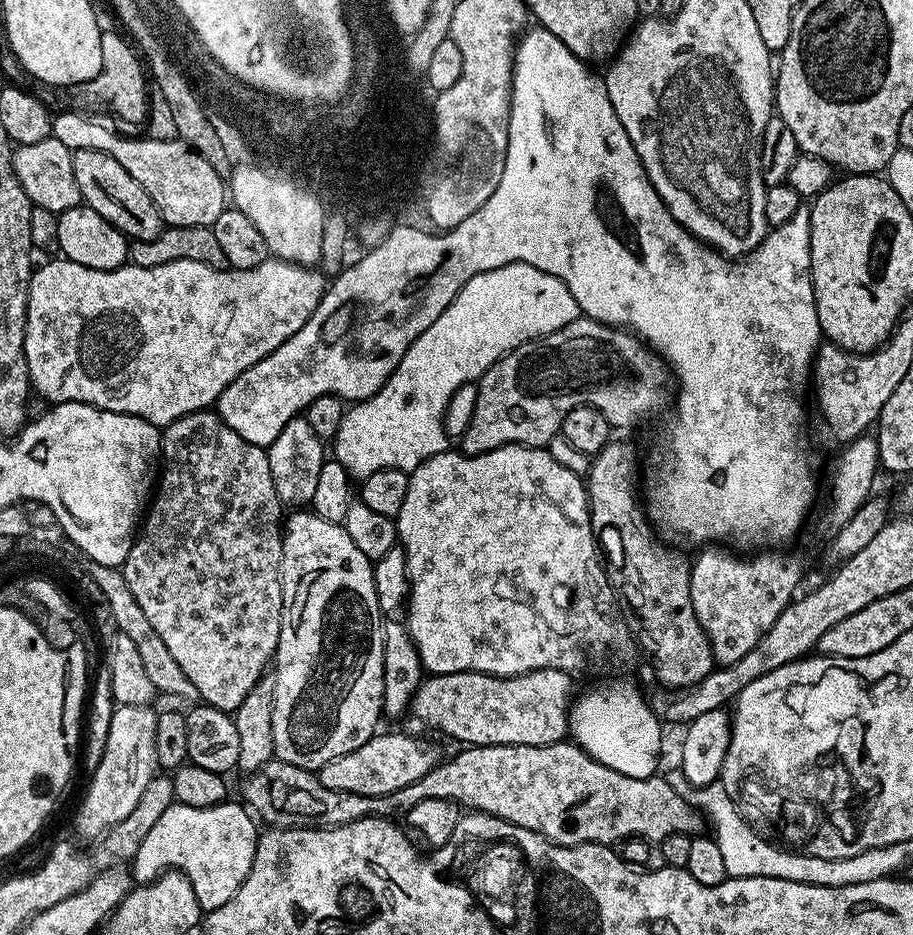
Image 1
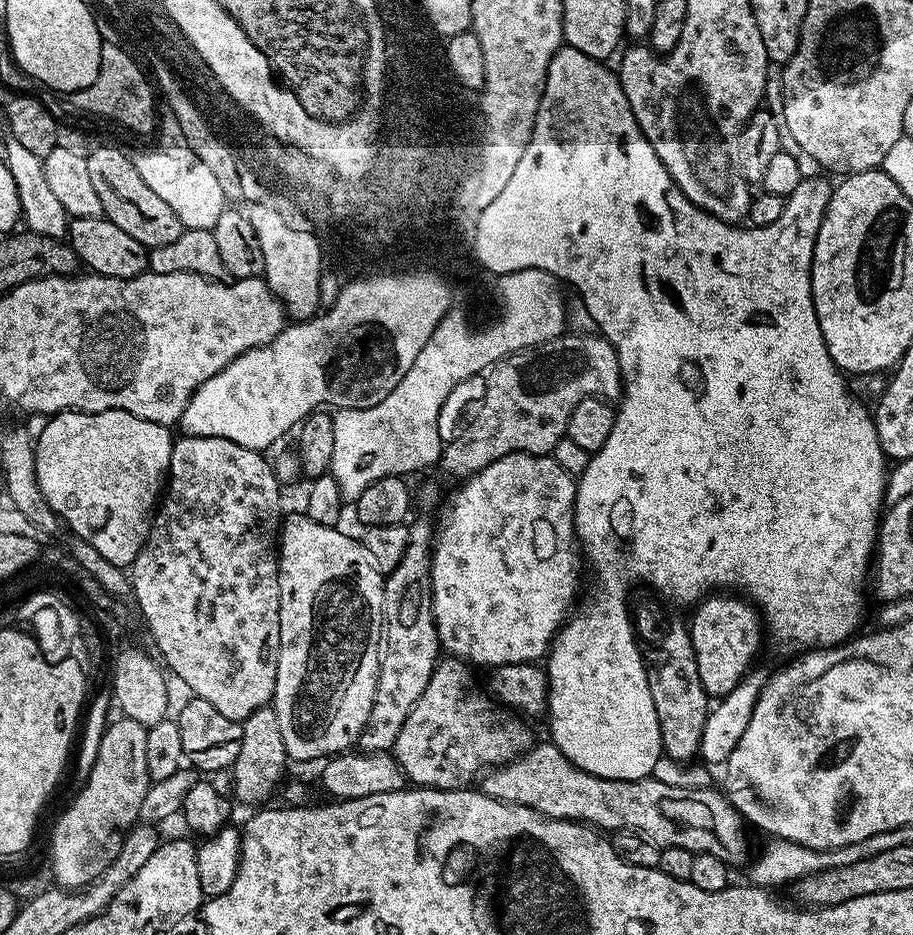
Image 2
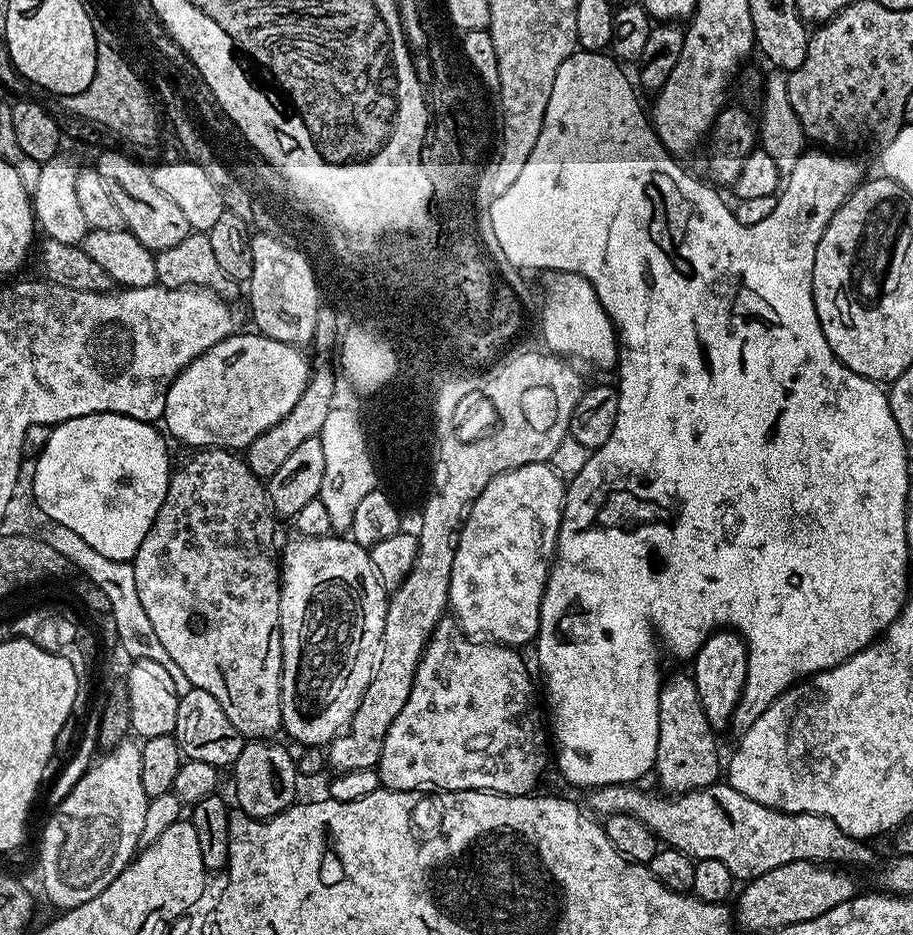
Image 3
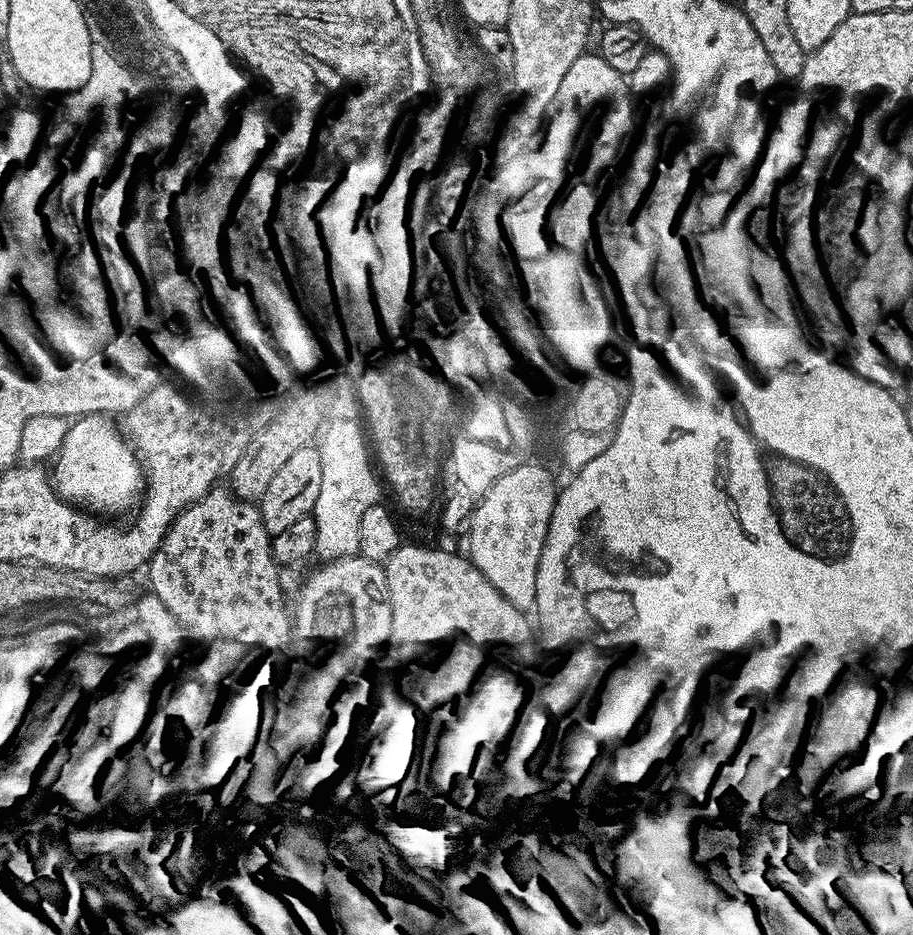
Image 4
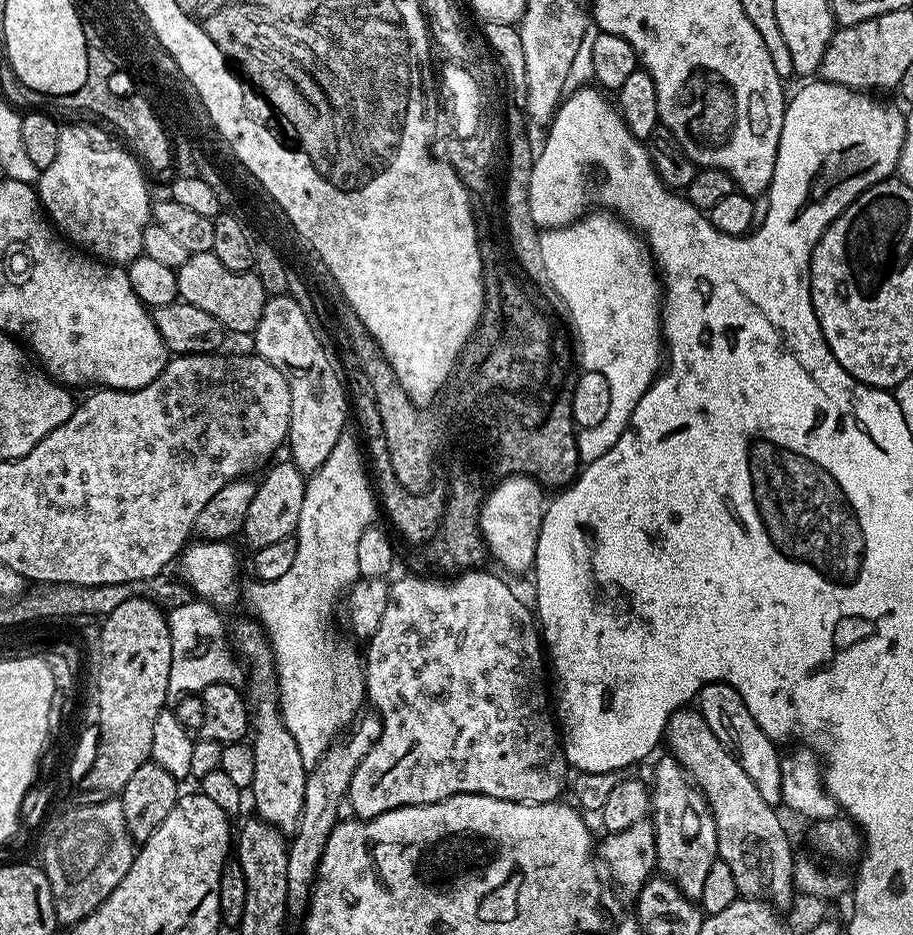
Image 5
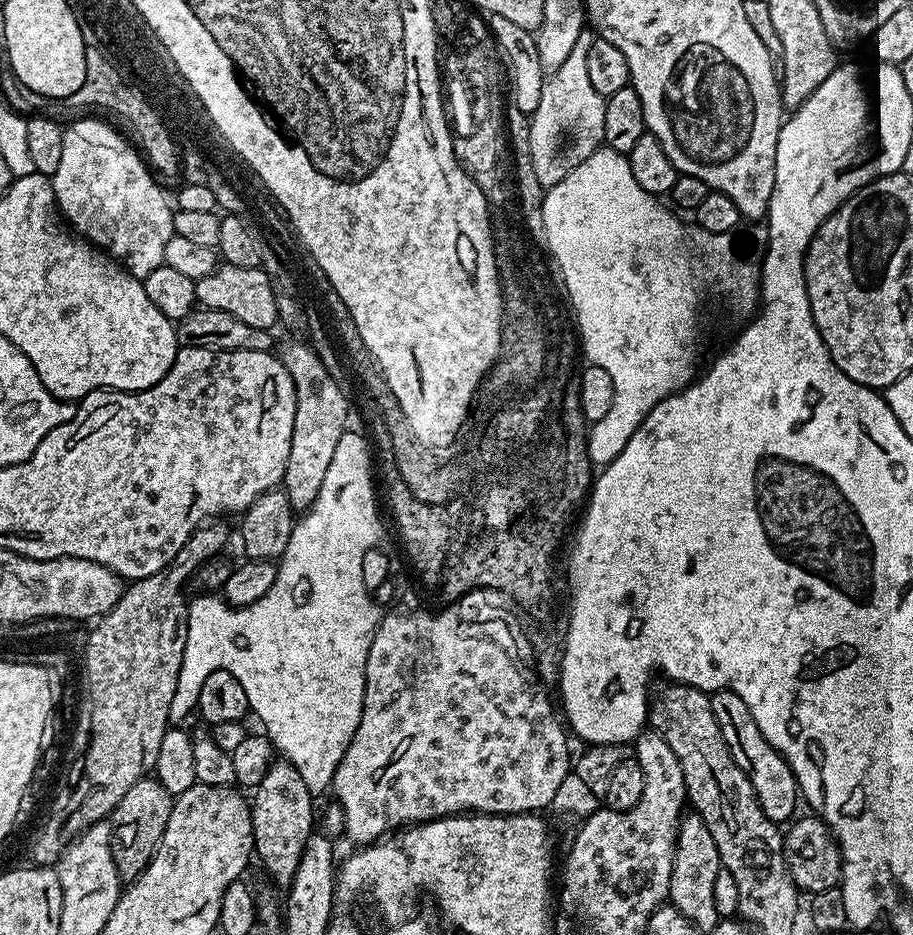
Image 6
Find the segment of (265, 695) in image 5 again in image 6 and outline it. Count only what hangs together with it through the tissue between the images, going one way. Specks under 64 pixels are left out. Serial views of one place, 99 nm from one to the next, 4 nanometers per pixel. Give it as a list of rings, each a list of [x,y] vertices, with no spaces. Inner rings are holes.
[[[283,758],[273,759],[272,765],[266,770],[266,778],[258,782],[250,796],[252,810],[252,847],[255,859],[260,859],[268,876],[276,884],[287,886],[292,883],[294,870],[298,870],[298,862],[302,862],[302,850],[306,850],[306,842],[314,834],[312,828],[312,804],[314,798],[310,790],[306,790],[306,782],[302,782],[298,770],[288,760]]]

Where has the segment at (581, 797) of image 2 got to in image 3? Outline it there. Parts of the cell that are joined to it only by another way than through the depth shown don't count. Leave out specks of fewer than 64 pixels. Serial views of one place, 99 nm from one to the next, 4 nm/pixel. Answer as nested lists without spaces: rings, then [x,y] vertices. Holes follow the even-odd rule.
[[[726,782],[669,796],[659,791],[643,792],[636,787],[640,786],[607,784],[593,788],[587,793],[587,807],[593,813],[600,812],[601,817],[630,814],[638,818],[654,833],[657,841],[684,852],[693,861],[714,858],[714,862],[723,862],[736,882],[753,880],[766,874],[766,870],[796,860],[811,860],[828,866],[868,864],[872,860],[869,845],[846,834],[838,822],[809,812],[779,812],[767,808],[754,802],[754,798],[746,798],[746,794],[738,794],[738,790]]]

